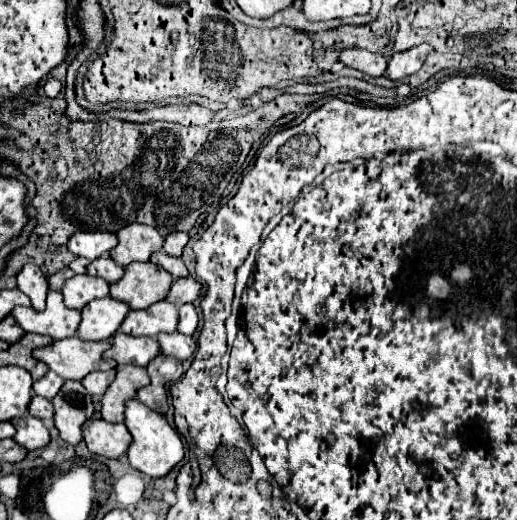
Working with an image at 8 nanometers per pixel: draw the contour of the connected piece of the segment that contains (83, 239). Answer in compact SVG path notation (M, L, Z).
M75 232L67 242L67 250L75 256L95 260L99 256L105 256L115 244L117 236L109 232Z

